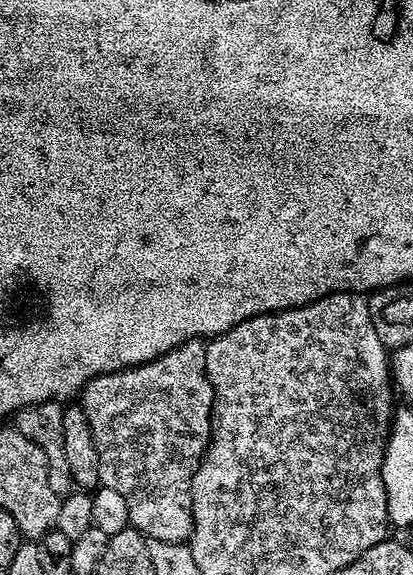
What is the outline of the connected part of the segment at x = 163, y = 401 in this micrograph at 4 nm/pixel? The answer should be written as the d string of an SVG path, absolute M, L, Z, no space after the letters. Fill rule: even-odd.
M201 340L184 342L179 348L160 354L142 366L133 366L130 370L116 370L114 374L95 376L79 395L81 411L87 416L87 424L91 424L91 436L95 436L95 448L99 448L99 476L101 485L115 488L123 500L127 500L129 509L129 525L132 529L151 536L154 542L188 543L189 533L193 531L193 477L201 464L201 458L209 448L209 438L213 434L213 389L207 376L206 343Z

